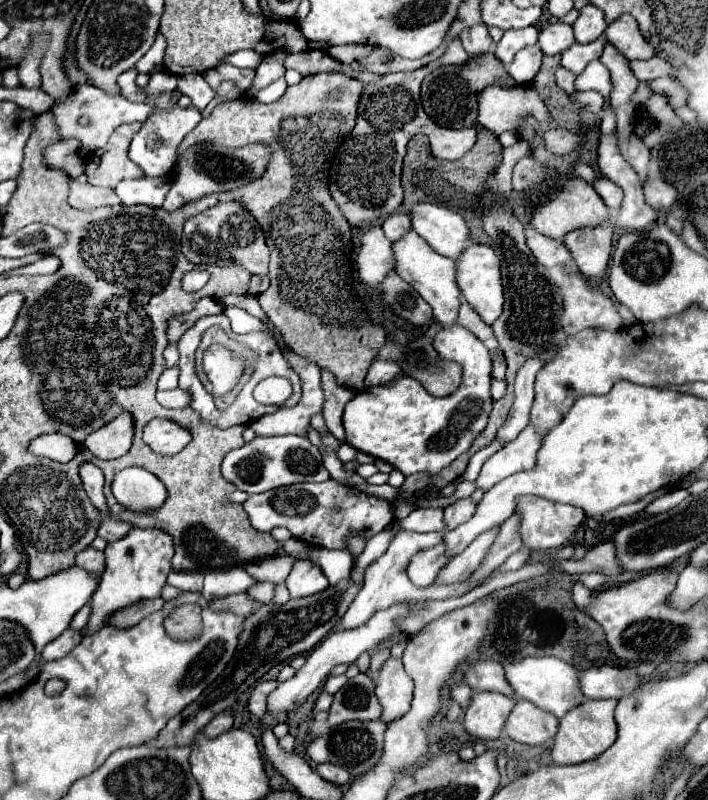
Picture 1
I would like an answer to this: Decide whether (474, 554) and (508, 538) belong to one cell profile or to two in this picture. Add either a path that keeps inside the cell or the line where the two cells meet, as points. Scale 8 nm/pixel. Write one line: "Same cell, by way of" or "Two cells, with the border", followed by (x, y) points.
Two cells, with the border (469, 581), (474, 572), (482, 565), (484, 558), (488, 555), (488, 550), (490, 550), (494, 540), (498, 537), (500, 525)

